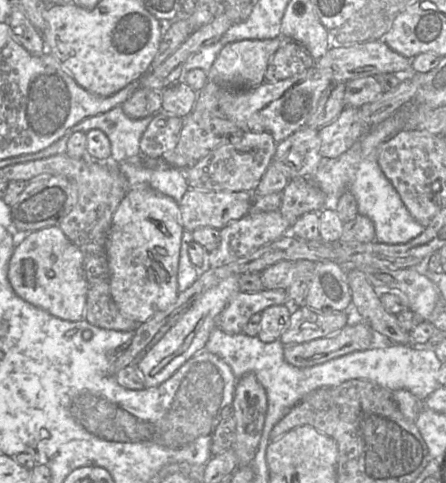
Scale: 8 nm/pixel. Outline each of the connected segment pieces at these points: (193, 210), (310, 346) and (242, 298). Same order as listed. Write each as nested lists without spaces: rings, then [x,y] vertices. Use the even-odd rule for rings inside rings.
[[[189,188],[179,202],[180,222],[184,230],[192,232],[200,227],[213,227],[218,230],[229,222],[247,215],[254,199],[250,192],[199,191]]]
[[[365,323],[345,325],[338,332],[315,340],[284,345],[284,358],[299,368],[311,367],[331,359],[371,348],[373,333]]]
[[[283,289],[259,292],[237,292],[217,317],[216,327],[231,334],[241,333],[251,316],[275,305],[285,305],[287,292]]]

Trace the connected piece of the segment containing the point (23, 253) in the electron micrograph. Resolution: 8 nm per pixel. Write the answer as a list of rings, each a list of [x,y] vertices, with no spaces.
[[[59,225],[26,234],[24,240],[15,247],[9,261],[8,279],[16,294],[26,302],[62,320],[75,322],[84,319],[88,290],[83,267],[83,254],[65,236]]]

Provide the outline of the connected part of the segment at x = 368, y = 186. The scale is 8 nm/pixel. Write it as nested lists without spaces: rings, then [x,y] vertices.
[[[360,139],[337,158],[323,158],[311,179],[326,194],[330,202],[336,201],[344,191],[350,191],[358,205],[358,214],[367,216],[375,225],[375,240],[384,244],[405,244],[419,236],[425,227],[409,213],[392,183],[384,175],[377,160],[378,150],[364,155]]]

